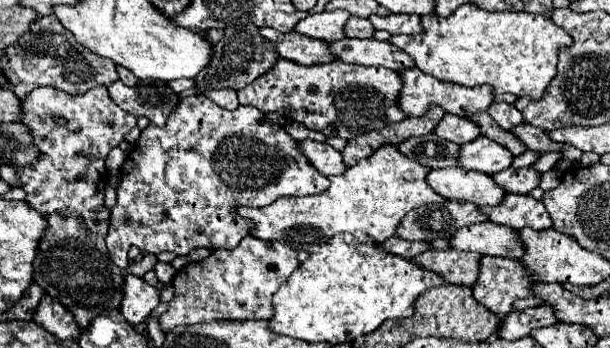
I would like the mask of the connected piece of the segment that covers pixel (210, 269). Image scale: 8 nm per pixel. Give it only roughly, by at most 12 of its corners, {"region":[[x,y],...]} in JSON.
{"region":[[253,235],[173,277],[163,331],[271,319],[297,251]]}

